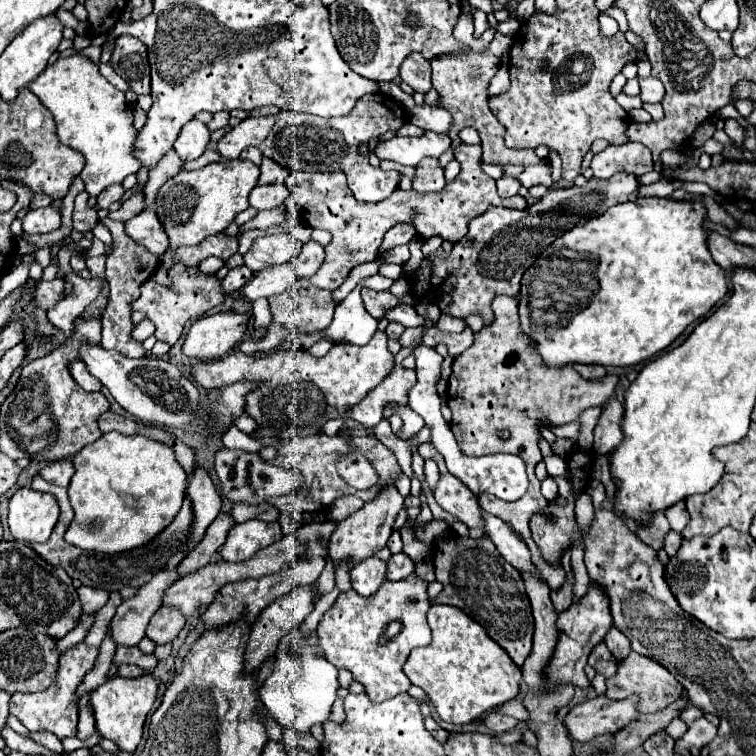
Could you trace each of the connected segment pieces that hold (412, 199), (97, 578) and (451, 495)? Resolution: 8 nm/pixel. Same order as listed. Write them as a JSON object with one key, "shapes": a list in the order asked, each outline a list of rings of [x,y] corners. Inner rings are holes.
{"shapes":[[[[462,142],[454,150],[454,156],[462,166],[462,170],[456,176],[456,180],[446,184],[440,192],[420,194],[414,190],[396,188],[386,200],[376,202],[376,204],[356,202],[346,184],[346,174],[342,170],[338,172],[292,172],[286,178],[286,188],[290,192],[286,204],[296,206],[308,226],[322,228],[332,234],[332,242],[324,248],[326,250],[324,264],[310,278],[310,282],[318,288],[336,290],[346,280],[346,276],[350,274],[354,266],[376,260],[376,252],[378,252],[378,246],[382,244],[384,234],[400,222],[414,224],[418,236],[424,240],[432,236],[440,236],[442,240],[456,244],[466,236],[466,226],[470,224],[470,220],[484,214],[488,208],[502,206],[502,208],[524,210],[528,206],[526,199],[520,195],[511,198],[498,196],[494,178],[490,178],[488,174],[480,170],[480,146]]],[[[36,475],[33,478],[31,488],[37,491],[54,494],[58,504],[60,504],[60,520],[50,536],[48,542],[44,544],[28,544],[30,548],[34,548],[34,552],[46,560],[48,564],[52,566],[58,566],[58,568],[64,568],[68,572],[70,578],[78,578],[82,580],[86,586],[100,586],[100,588],[106,588],[110,592],[118,592],[122,590],[124,586],[132,586],[132,588],[140,588],[142,584],[146,584],[146,580],[150,580],[150,576],[154,576],[154,572],[158,572],[158,568],[164,568],[170,554],[174,554],[178,548],[182,548],[182,542],[186,542],[186,536],[190,534],[190,520],[192,520],[192,512],[190,512],[190,502],[184,500],[184,506],[180,508],[178,516],[174,518],[174,522],[162,532],[158,534],[150,544],[146,546],[140,546],[138,550],[130,550],[124,558],[124,554],[96,554],[96,552],[86,552],[86,550],[80,550],[80,548],[74,548],[72,544],[66,544],[64,542],[64,530],[68,528],[68,522],[72,522],[72,506],[68,502],[68,494],[66,494],[66,488],[60,488],[45,481],[40,475]]],[[[430,442],[420,444],[420,456],[422,458],[434,458],[438,468],[440,468],[440,480],[434,488],[434,498],[436,502],[450,514],[454,514],[458,520],[462,520],[468,528],[476,526],[482,528],[482,508],[478,504],[478,500],[474,500],[474,496],[470,496],[468,488],[464,484],[458,484],[458,480],[454,480],[454,476],[450,476],[442,454],[436,452],[436,448],[432,448]]]]}

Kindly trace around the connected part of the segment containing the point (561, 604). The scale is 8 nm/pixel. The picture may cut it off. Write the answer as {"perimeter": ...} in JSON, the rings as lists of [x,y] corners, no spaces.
{"perimeter":[[[570,574],[568,580],[566,580],[566,584],[564,584],[558,592],[552,592],[552,594],[550,594],[550,600],[552,600],[552,604],[554,604],[554,610],[556,610],[558,614],[570,608],[570,604],[572,604],[572,586],[574,586],[574,578],[572,578],[572,574]]]}

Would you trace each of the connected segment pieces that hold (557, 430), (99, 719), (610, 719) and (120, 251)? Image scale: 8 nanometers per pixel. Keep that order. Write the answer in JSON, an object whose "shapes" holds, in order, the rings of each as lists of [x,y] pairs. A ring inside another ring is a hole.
{"shapes":[[[[580,422],[566,424],[566,426],[550,426],[550,430],[554,432],[556,438],[578,439],[580,434]]],[[[144,674],[138,678],[120,678],[114,676],[102,686],[98,686],[90,696],[90,706],[94,708],[96,728],[102,732],[104,738],[118,744],[124,752],[134,752],[136,746],[142,740],[142,726],[146,720],[146,714],[150,712],[158,690],[158,678],[152,674]]],[[[598,696],[576,704],[564,718],[564,726],[572,740],[590,742],[600,734],[614,734],[622,730],[634,716],[640,716],[636,710],[638,696],[630,696],[626,700],[610,700],[606,696]]],[[[102,218],[100,220],[112,234],[114,240],[114,250],[110,252],[108,260],[106,260],[106,280],[110,284],[110,300],[106,304],[106,310],[102,314],[102,340],[100,344],[108,350],[116,350],[120,354],[124,354],[126,358],[142,358],[144,356],[144,348],[142,342],[134,340],[130,334],[134,330],[132,324],[132,302],[138,300],[140,296],[140,286],[152,276],[152,272],[158,268],[160,264],[160,256],[148,252],[144,246],[136,244],[124,230],[124,222],[112,220],[112,218]]]]}

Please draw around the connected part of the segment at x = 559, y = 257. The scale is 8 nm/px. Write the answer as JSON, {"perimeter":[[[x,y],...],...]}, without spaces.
{"perimeter":[[[636,198],[628,200],[626,204],[608,208],[604,214],[588,220],[586,226],[576,226],[574,230],[564,232],[556,238],[526,270],[522,278],[522,292],[520,292],[520,324],[522,330],[536,342],[538,354],[544,358],[546,366],[564,366],[564,364],[602,364],[602,366],[634,366],[642,360],[652,358],[654,354],[668,348],[688,324],[706,316],[728,292],[728,278],[726,272],[712,260],[708,250],[708,228],[704,226],[706,220],[706,206],[700,200],[674,200],[674,198]]]}

